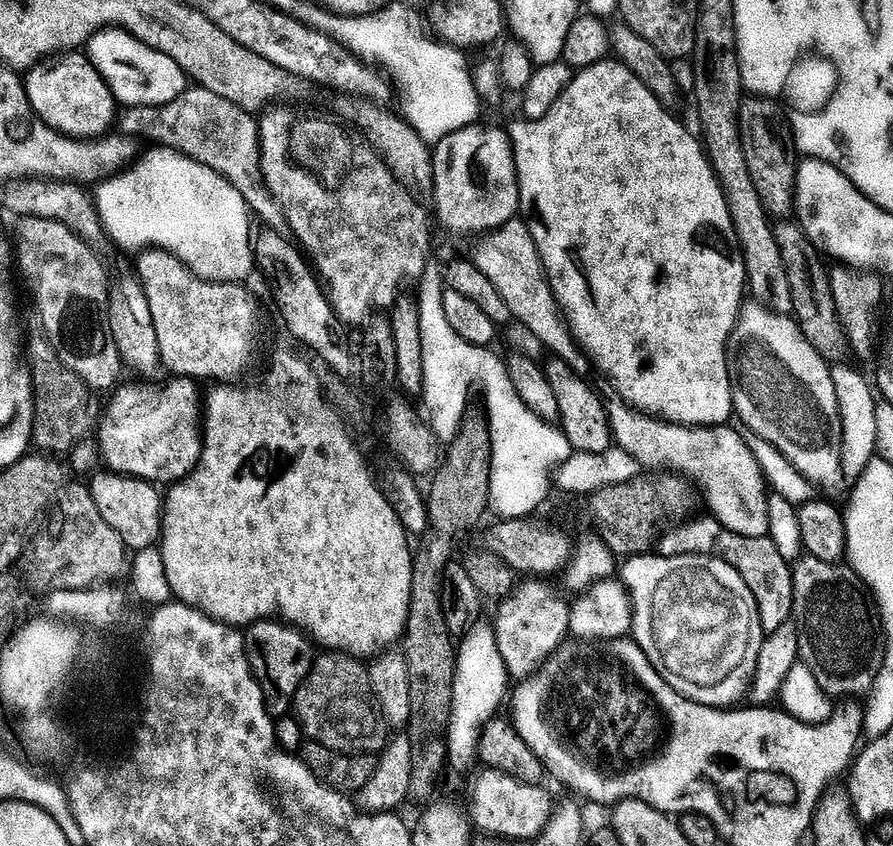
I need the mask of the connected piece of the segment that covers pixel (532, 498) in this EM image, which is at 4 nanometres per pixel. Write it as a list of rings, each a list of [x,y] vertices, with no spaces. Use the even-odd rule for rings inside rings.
[[[480,386],[484,410],[471,415],[465,427],[480,428],[484,432],[485,452],[489,452],[491,464],[491,480],[488,483],[489,491],[500,488],[500,496],[491,501],[491,509],[498,510],[500,515],[509,519],[525,517],[528,511],[541,507],[547,501],[548,484],[550,488],[550,476],[542,469],[565,460],[568,456],[567,440],[563,429],[553,426],[536,413],[531,411],[521,400],[515,390],[500,392],[504,396],[494,400],[488,390],[488,386]]]

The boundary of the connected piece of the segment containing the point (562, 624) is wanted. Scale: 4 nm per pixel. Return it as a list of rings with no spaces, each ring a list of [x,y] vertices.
[[[528,580],[528,583],[522,587],[519,585],[497,607],[499,610],[494,619],[494,630],[499,653],[508,668],[509,677],[518,682],[530,677],[548,657],[559,651],[564,638],[569,635],[571,607],[544,584],[547,583]]]

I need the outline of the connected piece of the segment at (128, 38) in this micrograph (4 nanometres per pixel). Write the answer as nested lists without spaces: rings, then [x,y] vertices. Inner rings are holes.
[[[119,31],[118,48],[91,52],[90,58],[107,81],[117,103],[123,107],[160,107],[184,93],[190,80],[172,56],[148,46],[128,31]]]

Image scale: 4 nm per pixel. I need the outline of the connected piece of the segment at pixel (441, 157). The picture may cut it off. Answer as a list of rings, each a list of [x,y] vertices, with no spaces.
[[[473,126],[442,138],[432,155],[434,210],[440,224],[456,236],[483,237],[520,211],[520,183],[512,138],[503,127]]]

